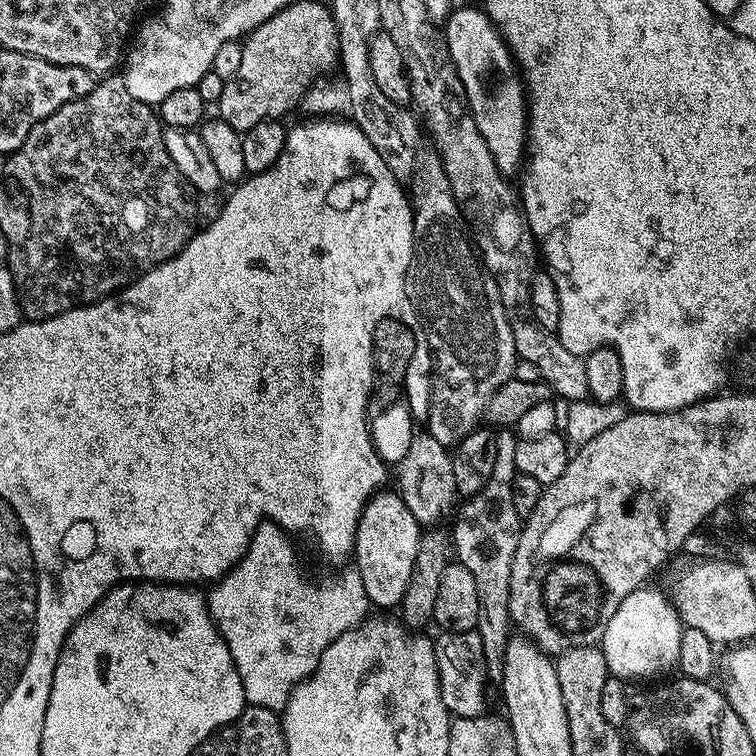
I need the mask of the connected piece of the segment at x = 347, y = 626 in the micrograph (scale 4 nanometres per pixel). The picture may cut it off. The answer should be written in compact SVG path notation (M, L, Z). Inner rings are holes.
M261 522L252 534L244 556L215 581L213 588L216 589L212 593L209 591L206 596L213 619L228 643L242 678L245 701L258 708L273 710L283 709L293 685L315 670L326 646L330 646L330 642L334 642L334 638L343 632L355 628L370 612L366 586L362 586L362 574L358 574L355 566L311 576L288 536L291 535L280 524Z

